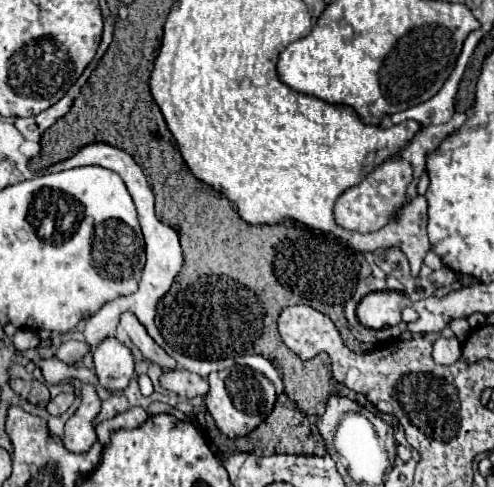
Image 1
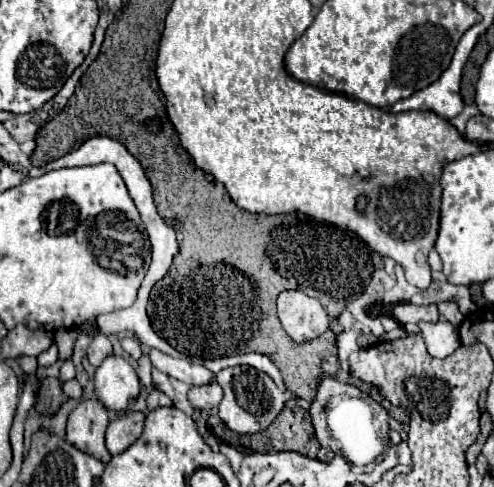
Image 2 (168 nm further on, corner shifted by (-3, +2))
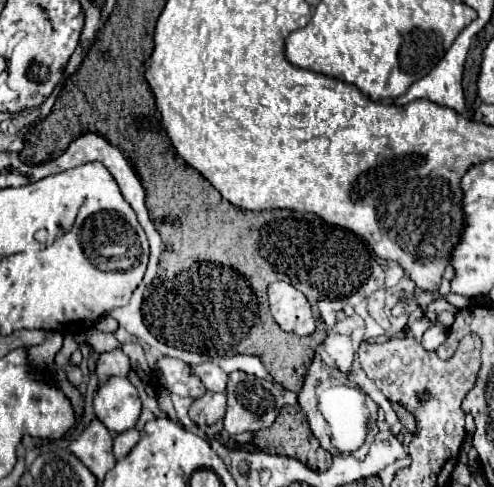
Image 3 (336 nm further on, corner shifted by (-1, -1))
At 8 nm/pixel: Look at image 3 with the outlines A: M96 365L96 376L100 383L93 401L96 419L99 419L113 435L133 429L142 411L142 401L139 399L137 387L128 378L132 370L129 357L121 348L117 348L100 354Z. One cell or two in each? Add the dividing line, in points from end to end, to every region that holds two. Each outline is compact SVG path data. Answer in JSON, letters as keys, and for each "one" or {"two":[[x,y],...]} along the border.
{"A":{"two":[[127,378],[114,375],[105,383],[100,384]]}}

